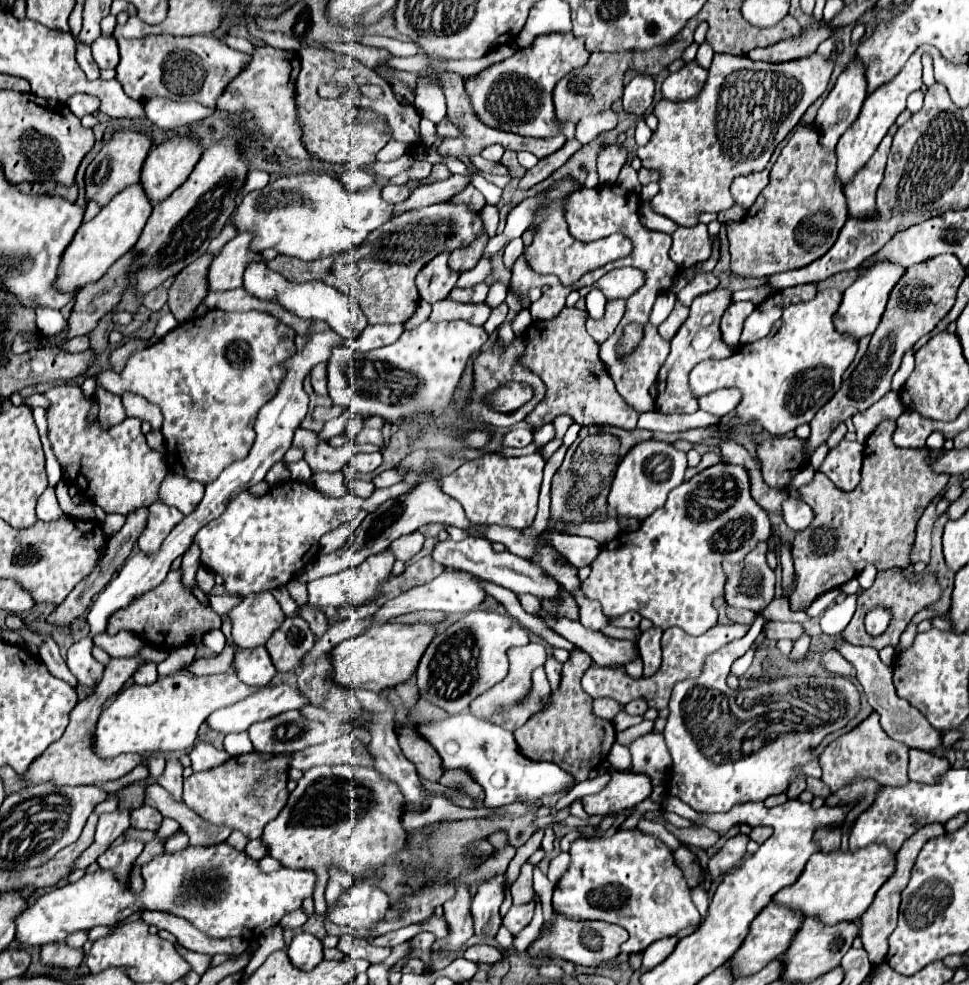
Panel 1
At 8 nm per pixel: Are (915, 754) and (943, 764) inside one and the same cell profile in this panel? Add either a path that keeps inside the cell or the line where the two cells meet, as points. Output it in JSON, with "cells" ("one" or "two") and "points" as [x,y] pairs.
{"cells":"one","points":[[929,758]]}

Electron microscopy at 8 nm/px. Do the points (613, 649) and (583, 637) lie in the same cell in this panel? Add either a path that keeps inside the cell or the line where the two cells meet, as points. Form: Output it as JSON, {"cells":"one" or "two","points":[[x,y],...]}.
{"cells":"one","points":[[599,645]]}

